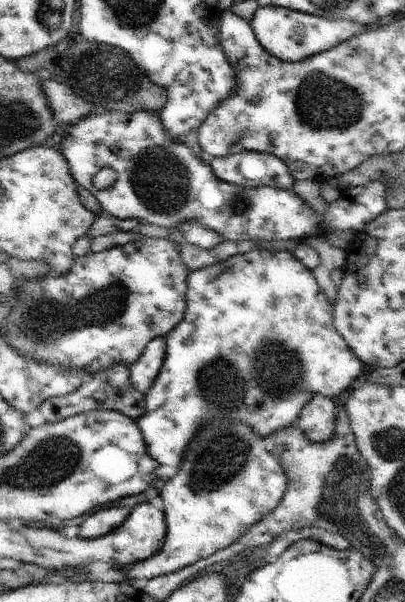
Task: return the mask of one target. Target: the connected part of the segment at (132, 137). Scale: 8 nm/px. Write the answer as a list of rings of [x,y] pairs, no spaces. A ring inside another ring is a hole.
[[[104,109],[102,113],[94,111],[81,118],[76,124],[70,125],[66,134],[54,141],[62,151],[65,161],[71,168],[71,176],[77,184],[84,186],[98,199],[103,213],[121,221],[137,219],[164,228],[176,228],[187,221],[194,221],[217,232],[226,241],[270,241],[294,238],[304,242],[304,238],[308,235],[325,233],[327,227],[355,230],[355,233],[359,233],[369,222],[388,210],[386,206],[388,184],[384,183],[384,179],[342,190],[340,200],[330,203],[325,215],[315,212],[292,189],[284,190],[271,186],[245,187],[223,181],[213,173],[211,164],[204,162],[202,156],[197,156],[184,141],[173,141],[167,135],[158,112],[141,110],[128,114],[117,110]],[[106,167],[117,172],[118,180],[109,189],[99,191],[93,185],[93,180],[96,174]]]

